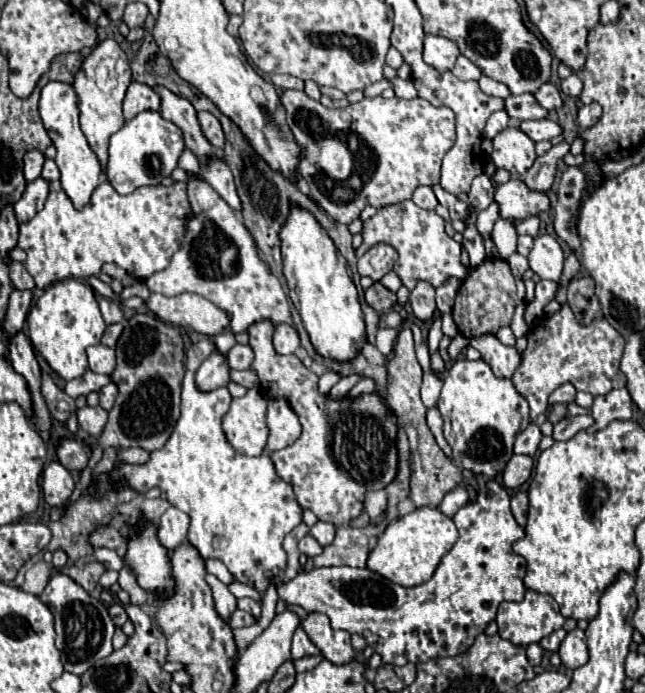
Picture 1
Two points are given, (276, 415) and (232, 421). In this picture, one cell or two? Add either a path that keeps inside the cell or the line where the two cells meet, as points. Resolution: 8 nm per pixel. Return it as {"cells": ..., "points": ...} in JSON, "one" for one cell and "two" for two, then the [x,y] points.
{"cells":"two","points":[[265,452],[265,444],[267,438],[269,437],[269,429],[267,428],[266,423],[268,399]]}

